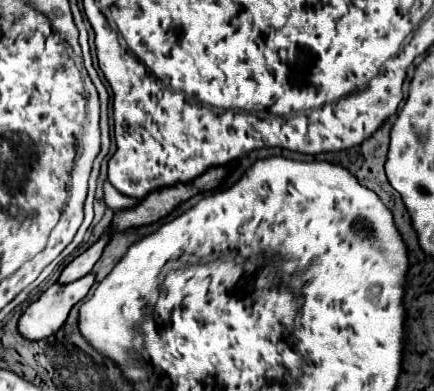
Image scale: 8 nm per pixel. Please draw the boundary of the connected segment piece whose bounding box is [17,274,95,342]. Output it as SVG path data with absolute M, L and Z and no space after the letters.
M87 274L67 286L53 284L49 290L41 294L37 302L31 302L27 306L27 310L19 318L19 326L17 326L19 334L31 342L45 340L51 334L55 334L67 320L69 310L81 298L87 296L93 282L95 282L95 276Z

